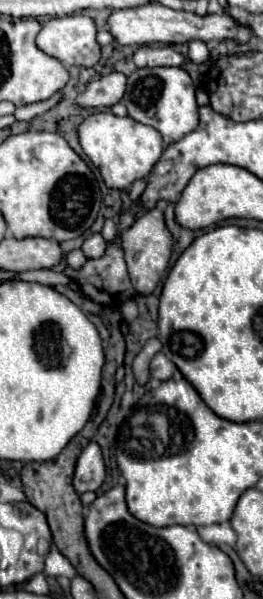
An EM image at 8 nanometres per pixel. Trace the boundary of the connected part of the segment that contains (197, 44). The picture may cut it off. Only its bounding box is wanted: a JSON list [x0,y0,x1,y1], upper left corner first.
[188,40,210,64]

